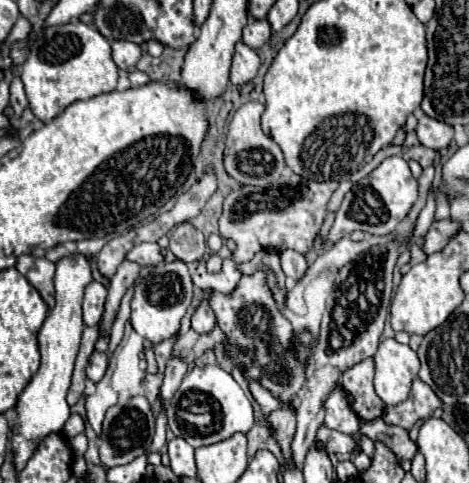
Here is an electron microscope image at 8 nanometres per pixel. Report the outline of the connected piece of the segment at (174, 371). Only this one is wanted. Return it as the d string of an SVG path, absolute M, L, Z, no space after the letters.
M172 356L168 362L166 362L166 372L164 372L164 384L162 384L162 398L166 402L170 402L170 398L174 396L174 392L178 390L184 374L188 370L188 364L178 358L178 356Z

